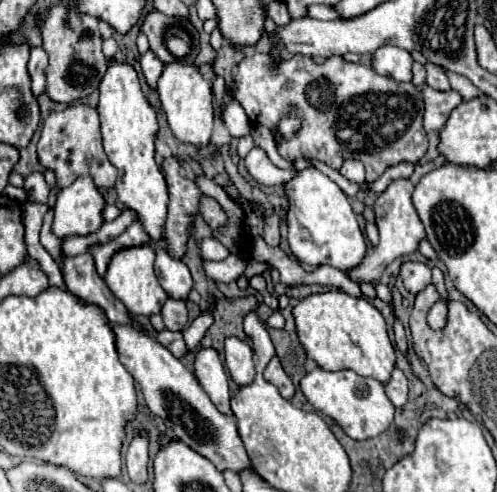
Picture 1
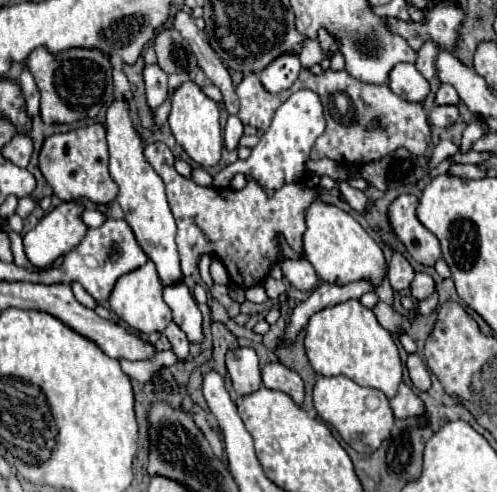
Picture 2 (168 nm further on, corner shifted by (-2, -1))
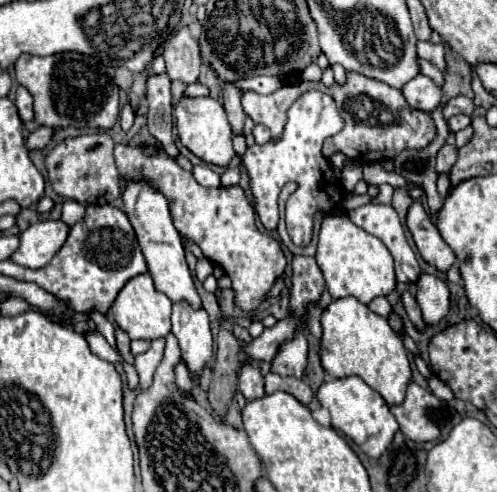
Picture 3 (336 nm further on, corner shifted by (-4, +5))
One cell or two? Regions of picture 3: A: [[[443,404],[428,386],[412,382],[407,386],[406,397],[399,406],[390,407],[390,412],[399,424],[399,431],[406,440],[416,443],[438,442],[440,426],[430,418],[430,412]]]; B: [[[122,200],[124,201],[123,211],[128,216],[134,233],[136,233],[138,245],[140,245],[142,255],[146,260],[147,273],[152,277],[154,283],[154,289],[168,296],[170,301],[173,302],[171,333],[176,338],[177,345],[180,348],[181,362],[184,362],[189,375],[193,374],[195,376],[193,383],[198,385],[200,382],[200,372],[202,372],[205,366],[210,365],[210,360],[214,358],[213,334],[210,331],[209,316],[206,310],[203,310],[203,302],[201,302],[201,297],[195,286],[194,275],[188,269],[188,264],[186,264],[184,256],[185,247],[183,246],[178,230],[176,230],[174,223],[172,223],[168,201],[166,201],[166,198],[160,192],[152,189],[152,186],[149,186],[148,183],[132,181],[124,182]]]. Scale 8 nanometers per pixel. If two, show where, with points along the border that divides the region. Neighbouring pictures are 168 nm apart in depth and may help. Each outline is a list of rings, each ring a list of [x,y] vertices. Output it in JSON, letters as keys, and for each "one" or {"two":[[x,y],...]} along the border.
{"A":"one","B":{"two":[[173,303],[185,301],[195,309],[202,309]]}}

